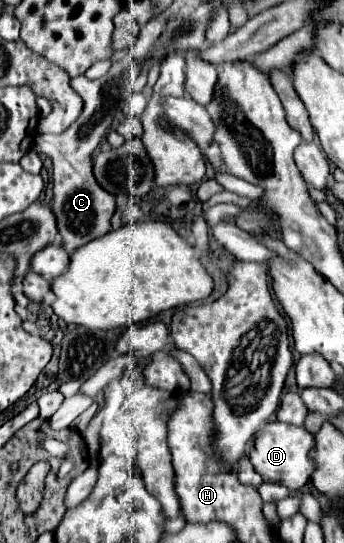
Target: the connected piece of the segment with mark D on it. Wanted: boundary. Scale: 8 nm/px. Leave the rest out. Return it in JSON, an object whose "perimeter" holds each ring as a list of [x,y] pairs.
{"perimeter":[[[268,421],[260,431],[254,433],[252,443],[248,447],[248,457],[264,481],[282,483],[292,491],[298,491],[302,485],[306,485],[314,471],[314,461],[308,457],[312,445],[314,437],[304,427],[296,427],[282,421]]]}

